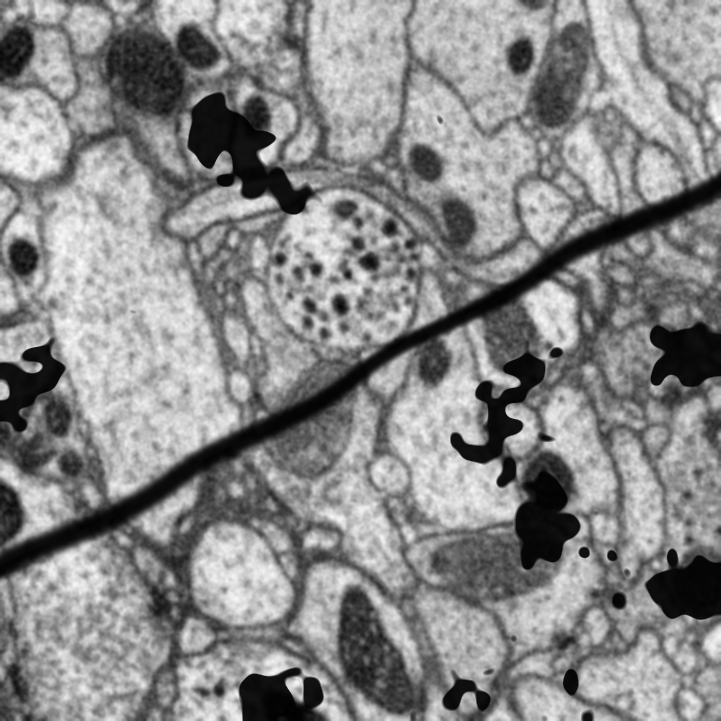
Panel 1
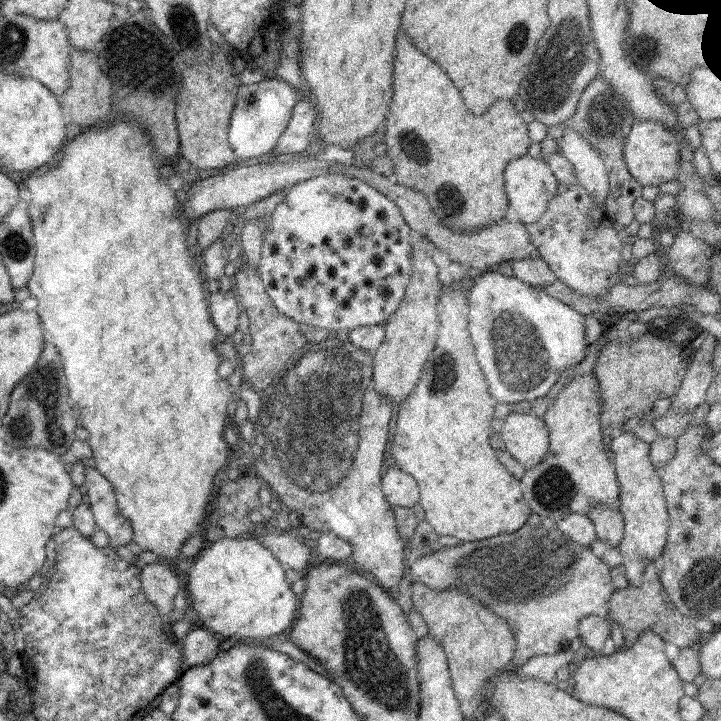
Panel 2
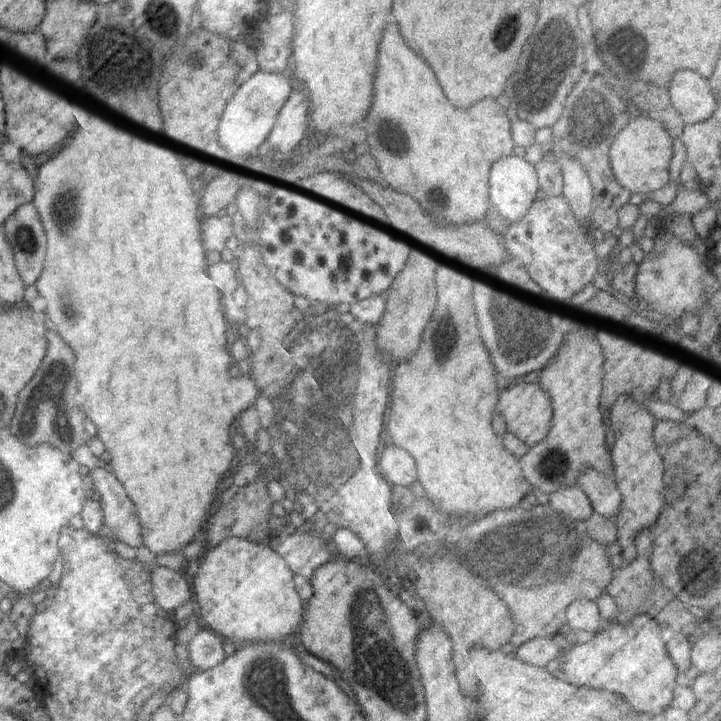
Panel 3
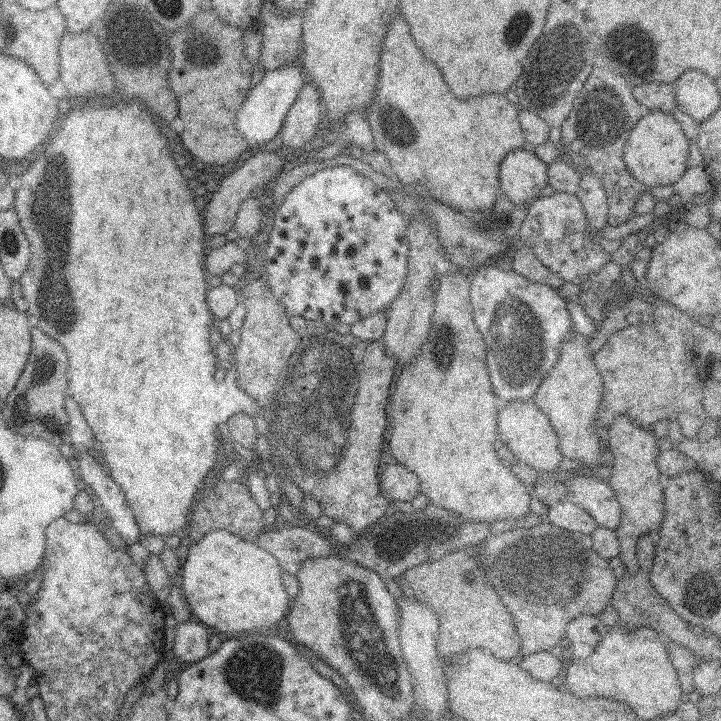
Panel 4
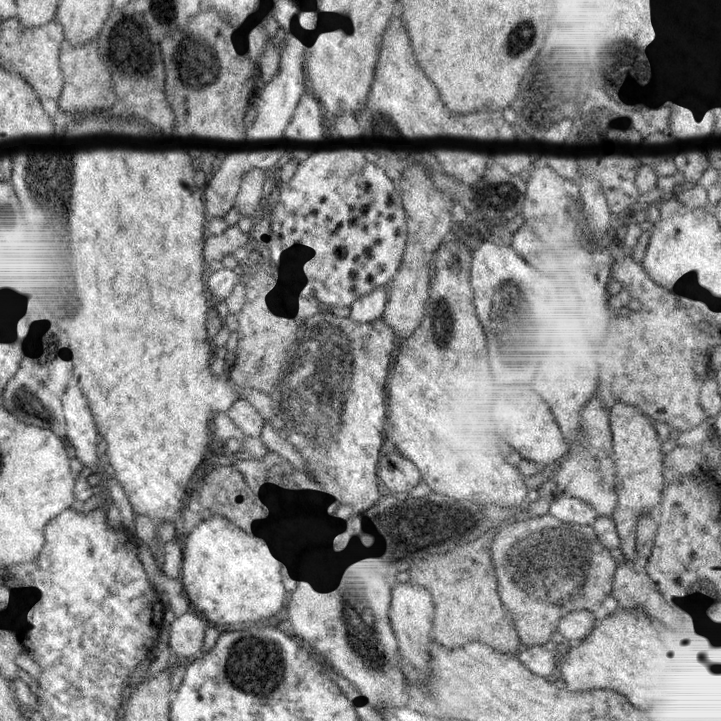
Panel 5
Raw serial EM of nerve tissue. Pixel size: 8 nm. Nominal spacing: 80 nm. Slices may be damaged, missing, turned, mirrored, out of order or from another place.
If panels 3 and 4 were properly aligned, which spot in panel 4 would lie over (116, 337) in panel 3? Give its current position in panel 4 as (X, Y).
(104, 337)

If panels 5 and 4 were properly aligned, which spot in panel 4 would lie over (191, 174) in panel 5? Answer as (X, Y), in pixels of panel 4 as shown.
(192, 196)

